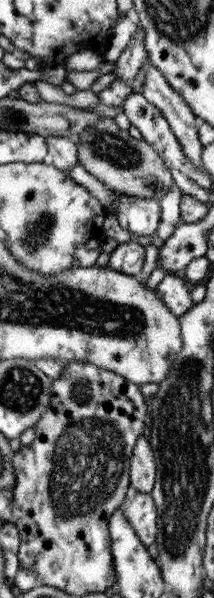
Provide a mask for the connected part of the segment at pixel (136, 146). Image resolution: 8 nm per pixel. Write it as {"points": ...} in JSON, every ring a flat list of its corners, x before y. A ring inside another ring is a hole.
{"points":[[99,118,73,138,78,164,114,192,146,200,160,200,174,183,171,172,151,145,143,139,129,136,127,130,115,124,114,118]]}

